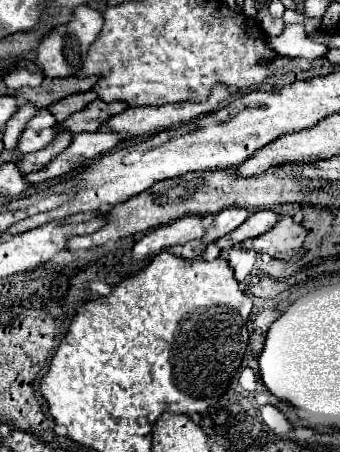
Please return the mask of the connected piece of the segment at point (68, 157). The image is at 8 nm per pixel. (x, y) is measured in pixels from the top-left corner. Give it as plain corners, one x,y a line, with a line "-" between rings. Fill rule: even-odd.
99,129
95,133
77,133
73,135
73,145
69,145
69,149
65,149
65,153
61,153
61,157
53,161
53,165
47,165
39,171
39,181
63,177
65,173
75,171
77,165
83,165
93,157
105,155
119,143
119,135
109,129

